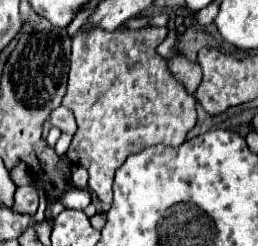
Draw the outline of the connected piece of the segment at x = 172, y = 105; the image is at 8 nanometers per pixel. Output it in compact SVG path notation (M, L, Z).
M120 25L116 31L94 29L94 33L78 33L72 41L72 57L68 71L68 89L62 99L62 105L74 113L78 131L72 137L66 157L76 165L88 169L88 187L98 195L106 205L112 203L112 181L114 171L122 161L146 147L166 143L172 147L182 145L188 131L196 123L196 99L190 95L168 69L166 59L156 53L156 47L166 39L166 27L142 27L128 29Z

